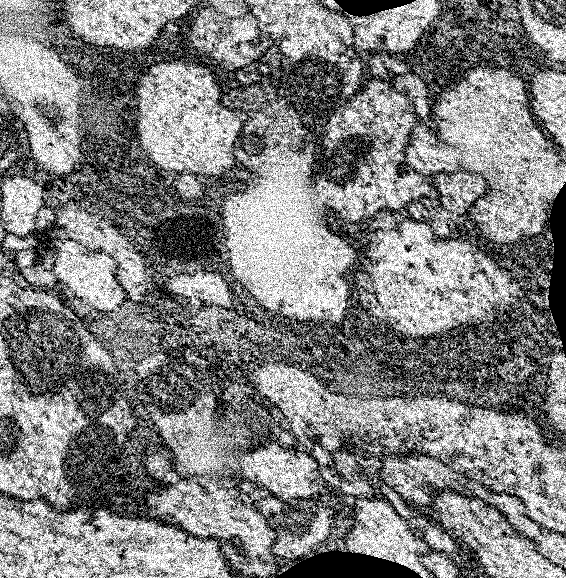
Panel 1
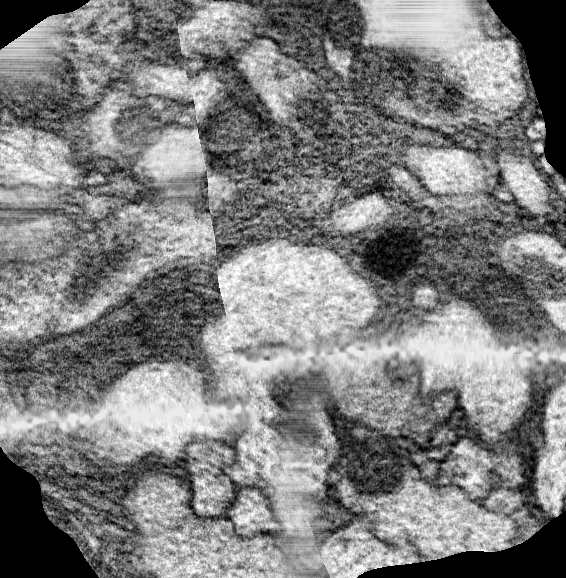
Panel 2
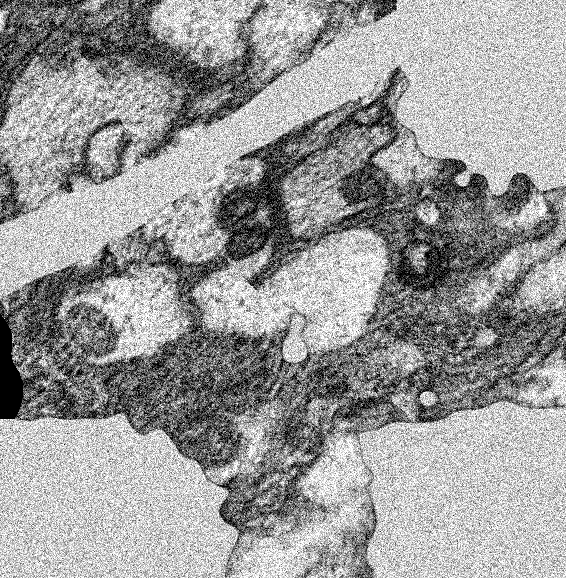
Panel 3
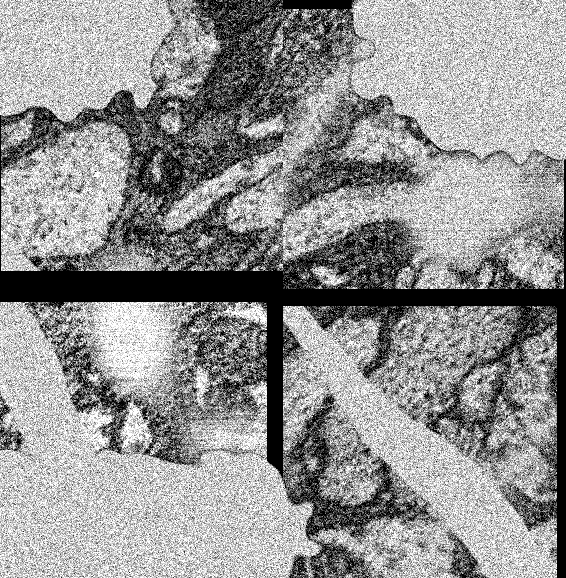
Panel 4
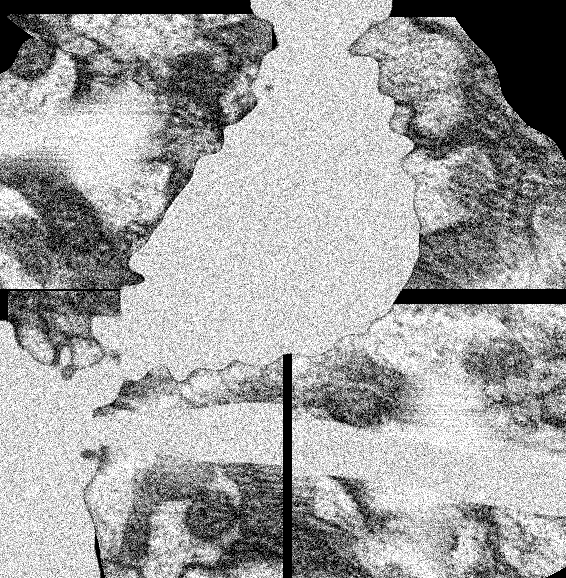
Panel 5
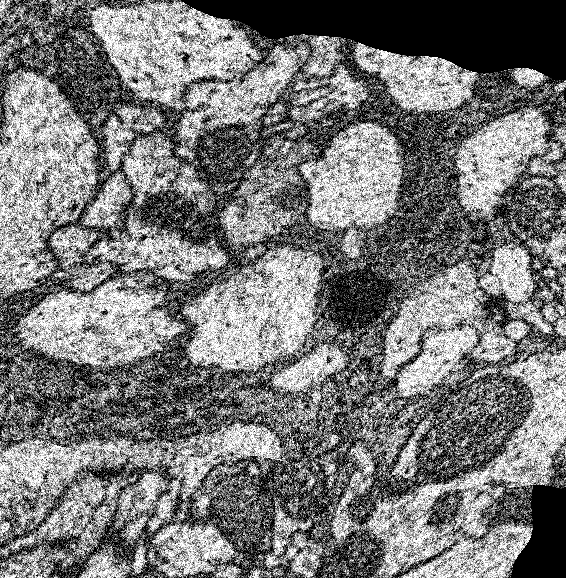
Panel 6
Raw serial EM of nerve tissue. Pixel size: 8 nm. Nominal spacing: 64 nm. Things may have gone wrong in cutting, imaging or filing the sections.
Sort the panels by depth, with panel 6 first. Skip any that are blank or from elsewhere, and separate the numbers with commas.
6, 1, 2, 5, 4, 3

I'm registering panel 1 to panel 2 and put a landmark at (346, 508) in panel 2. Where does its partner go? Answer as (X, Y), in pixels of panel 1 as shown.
(359, 61)

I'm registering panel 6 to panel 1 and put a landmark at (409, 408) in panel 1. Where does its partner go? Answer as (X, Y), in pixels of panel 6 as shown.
(59, 454)

